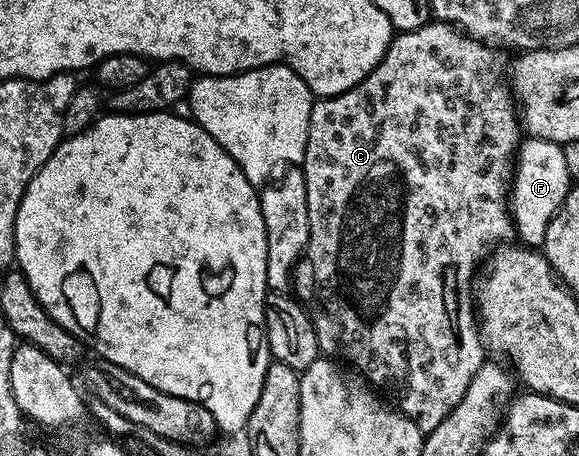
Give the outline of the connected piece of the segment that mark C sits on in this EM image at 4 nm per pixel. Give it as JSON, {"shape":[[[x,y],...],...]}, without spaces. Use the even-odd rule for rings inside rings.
{"shape":[[[431,20],[417,30],[398,33],[381,63],[355,88],[336,94],[333,98],[317,98],[311,108],[303,161],[311,232],[303,258],[306,263],[309,261],[313,286],[303,287],[300,297],[313,322],[320,353],[342,363],[350,362],[355,369],[361,370],[360,377],[370,387],[378,391],[386,390],[394,398],[392,401],[396,409],[409,417],[420,428],[422,435],[429,434],[439,428],[443,420],[447,420],[459,400],[463,400],[471,380],[475,380],[475,372],[479,372],[479,368],[487,361],[475,309],[473,273],[481,261],[482,265],[494,251],[512,243],[515,238],[513,215],[509,213],[508,201],[511,167],[515,162],[517,147],[523,141],[523,127],[515,99],[507,85],[506,63],[504,66],[497,54],[500,53],[494,47],[462,34],[456,26]]]}

